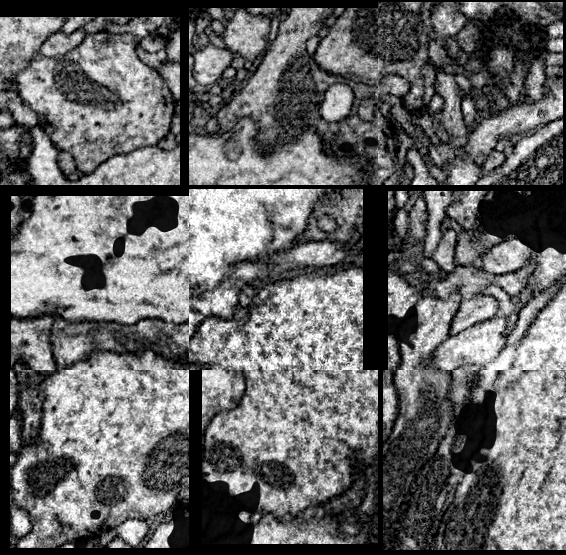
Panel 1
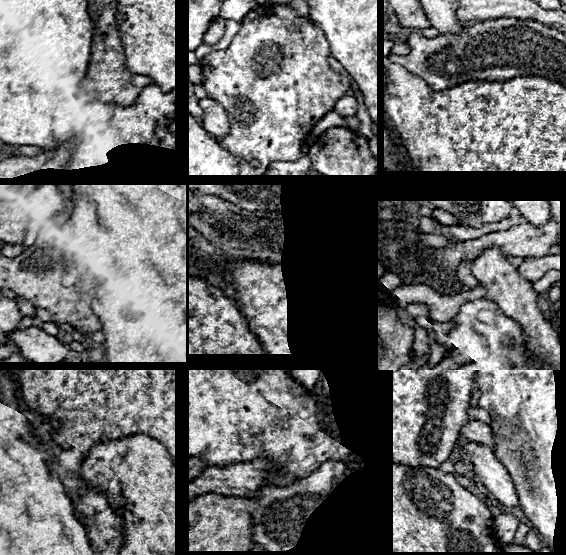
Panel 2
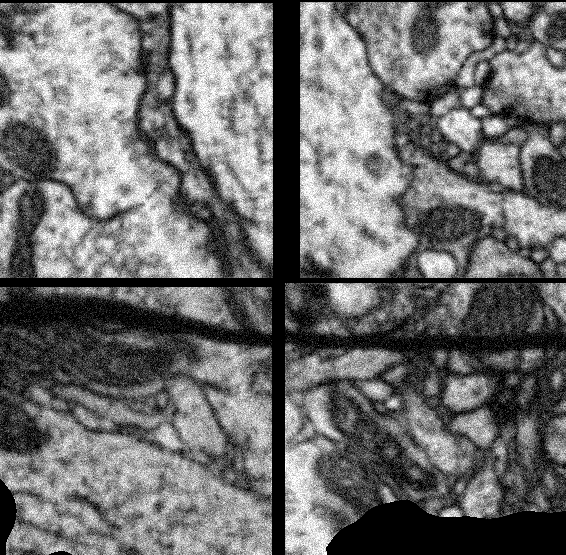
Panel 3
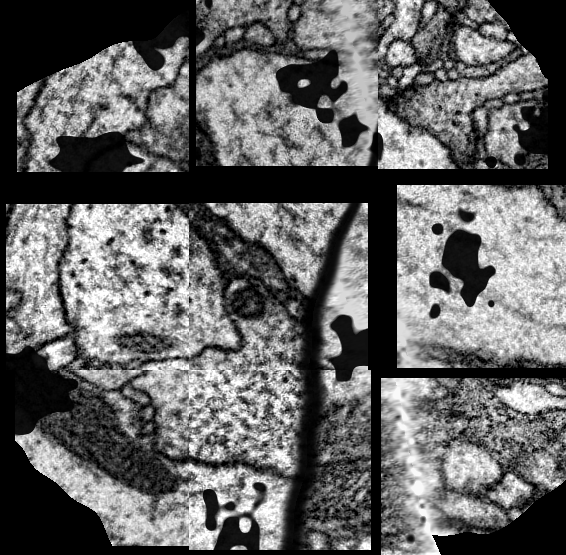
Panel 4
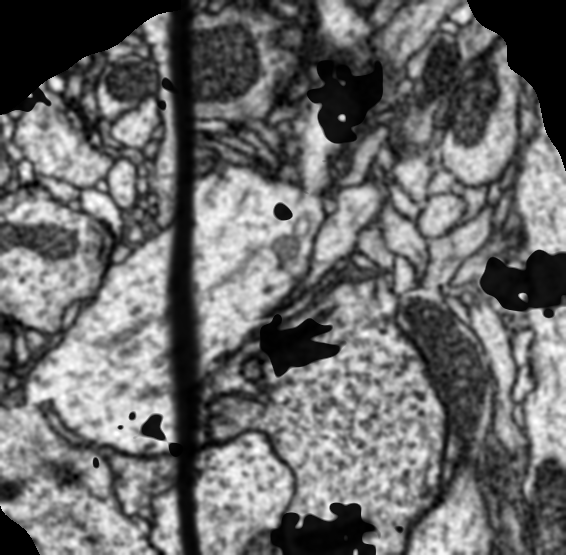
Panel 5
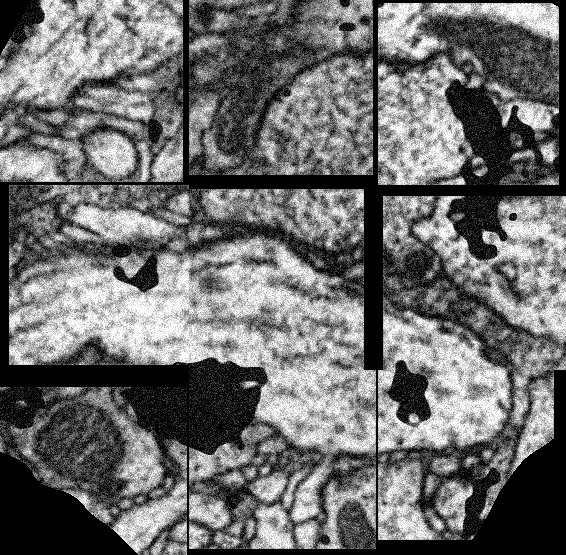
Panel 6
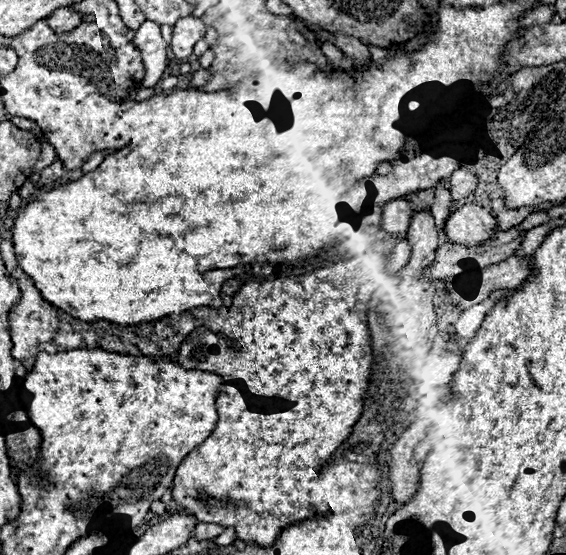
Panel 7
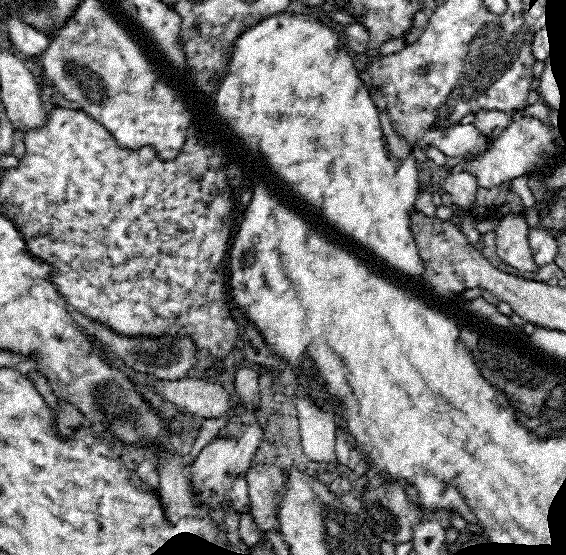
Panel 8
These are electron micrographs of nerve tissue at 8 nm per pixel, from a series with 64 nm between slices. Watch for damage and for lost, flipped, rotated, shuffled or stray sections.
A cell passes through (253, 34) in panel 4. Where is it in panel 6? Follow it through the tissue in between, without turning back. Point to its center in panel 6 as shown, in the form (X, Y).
(445, 465)

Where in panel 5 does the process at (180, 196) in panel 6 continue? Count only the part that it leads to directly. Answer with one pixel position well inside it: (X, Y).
(371, 243)

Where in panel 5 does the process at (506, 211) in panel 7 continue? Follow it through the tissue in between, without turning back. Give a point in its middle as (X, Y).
(475, 197)

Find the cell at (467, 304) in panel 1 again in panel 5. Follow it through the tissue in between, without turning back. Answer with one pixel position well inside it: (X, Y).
(448, 252)

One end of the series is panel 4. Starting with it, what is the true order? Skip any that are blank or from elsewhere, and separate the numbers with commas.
4, 8, 6, 7, 5, 2, 3, 1

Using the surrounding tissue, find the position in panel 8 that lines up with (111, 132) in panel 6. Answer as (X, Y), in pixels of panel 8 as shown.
(204, 468)

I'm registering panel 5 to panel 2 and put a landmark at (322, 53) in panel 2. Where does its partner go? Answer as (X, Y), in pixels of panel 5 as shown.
(80, 296)

